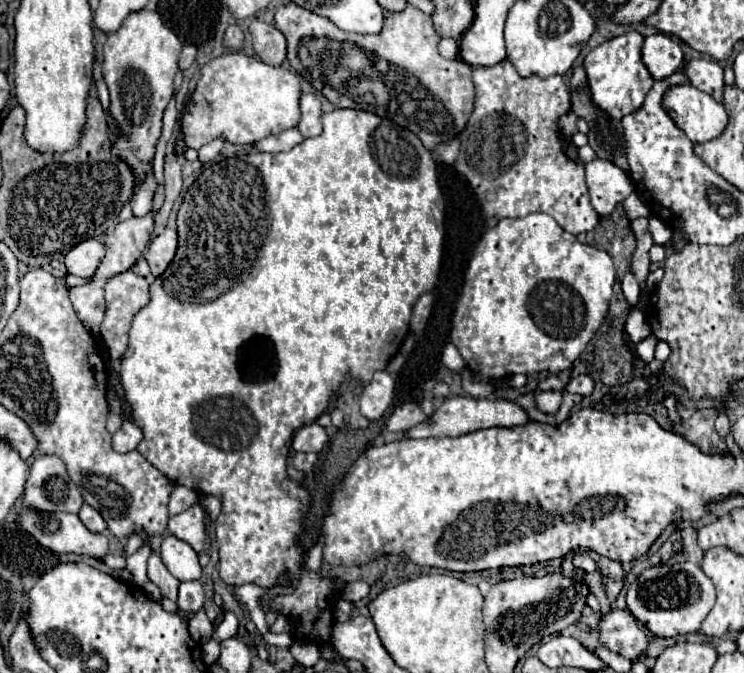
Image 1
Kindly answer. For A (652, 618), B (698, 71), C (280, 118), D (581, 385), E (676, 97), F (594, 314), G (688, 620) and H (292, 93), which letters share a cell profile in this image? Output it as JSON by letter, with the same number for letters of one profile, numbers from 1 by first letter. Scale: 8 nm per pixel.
{"A":1,"B":2,"C":3,"D":4,"E":5,"F":6,"G":1,"H":3}

